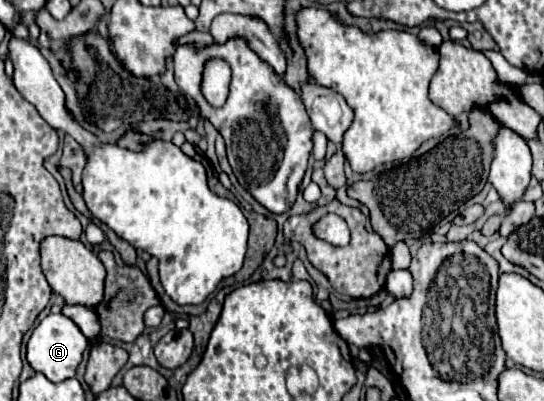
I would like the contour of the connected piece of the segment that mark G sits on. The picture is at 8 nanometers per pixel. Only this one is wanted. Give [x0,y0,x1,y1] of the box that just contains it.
[27,314,89,382]

